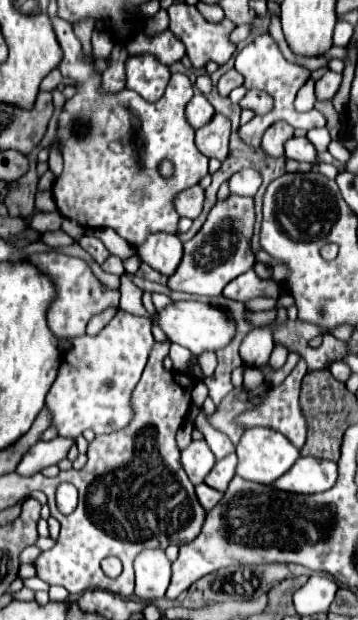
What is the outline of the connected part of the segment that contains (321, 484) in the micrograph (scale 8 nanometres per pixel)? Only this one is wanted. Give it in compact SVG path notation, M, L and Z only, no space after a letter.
M301 457L289 473L279 477L273 485L291 493L321 493L337 483L337 463L329 459Z

